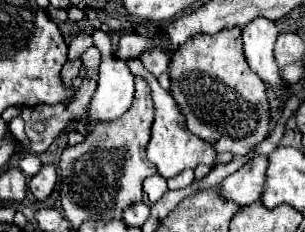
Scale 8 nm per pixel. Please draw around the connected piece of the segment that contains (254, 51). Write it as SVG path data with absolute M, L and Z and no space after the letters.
M262 16L254 18L252 22L242 28L242 40L244 40L244 54L250 64L250 68L268 84L278 90L278 94L284 96L284 86L280 82L280 72L276 68L272 48L278 38L278 28L272 20L266 20Z

